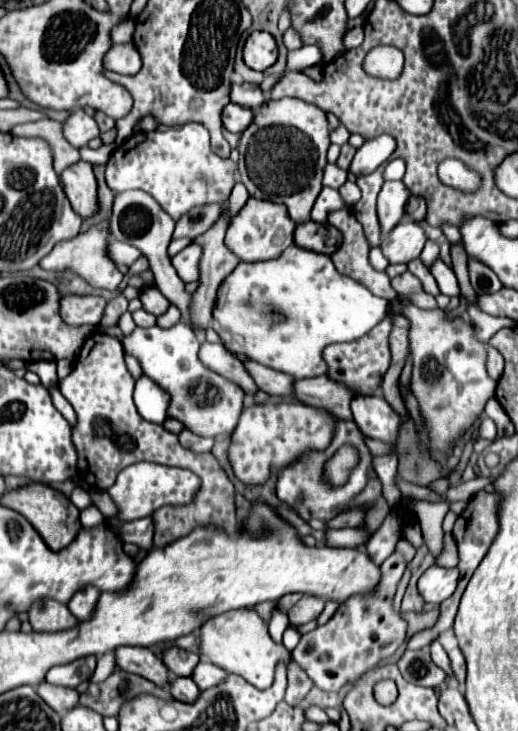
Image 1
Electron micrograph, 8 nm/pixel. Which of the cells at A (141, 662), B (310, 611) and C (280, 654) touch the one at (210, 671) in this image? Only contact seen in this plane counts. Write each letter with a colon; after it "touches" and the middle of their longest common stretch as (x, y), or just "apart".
A: apart
B: apart
C: touches (215, 664)

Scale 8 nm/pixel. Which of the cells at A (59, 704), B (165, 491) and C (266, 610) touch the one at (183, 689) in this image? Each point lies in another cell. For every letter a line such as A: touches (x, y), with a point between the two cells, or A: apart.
A: apart
B: apart
C: apart

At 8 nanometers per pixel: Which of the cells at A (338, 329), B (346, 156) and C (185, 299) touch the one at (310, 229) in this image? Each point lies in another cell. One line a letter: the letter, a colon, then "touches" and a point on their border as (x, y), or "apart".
A: touches (312, 250)
B: apart
C: apart

